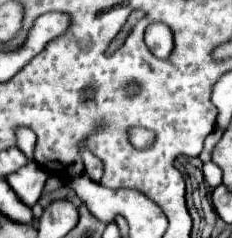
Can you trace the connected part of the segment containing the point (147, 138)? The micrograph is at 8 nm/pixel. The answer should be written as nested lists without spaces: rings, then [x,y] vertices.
[[[134,127],[129,130],[129,140],[131,144],[138,149],[145,149],[152,145],[155,134],[152,131]]]

